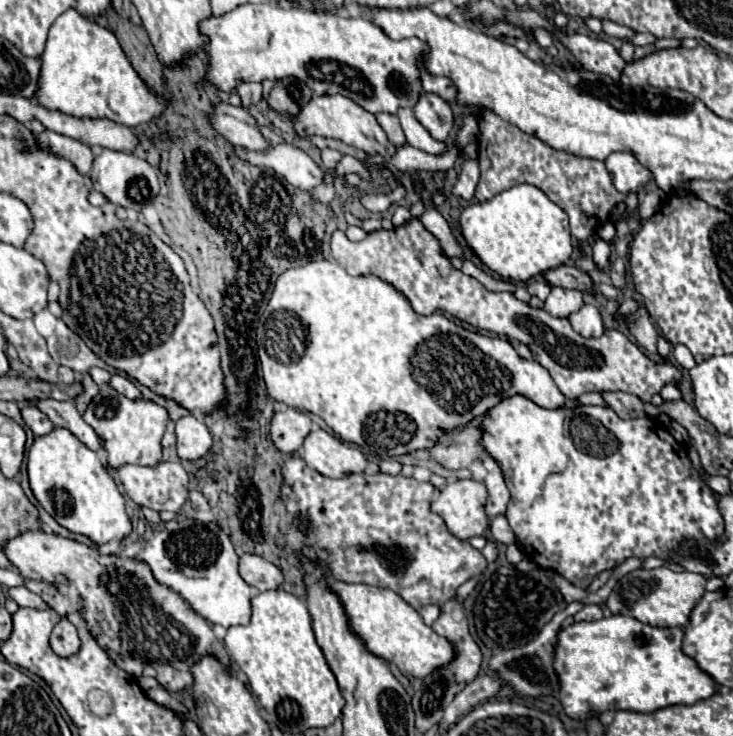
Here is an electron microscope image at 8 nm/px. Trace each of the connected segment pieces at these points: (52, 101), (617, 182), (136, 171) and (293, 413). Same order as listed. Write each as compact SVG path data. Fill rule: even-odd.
M76 10L60 14L50 26L44 62L40 58L40 64L36 100L48 110L58 110L76 118L108 118L130 128L162 114L164 100L148 92L114 34Z
M610 154L610 158L606 160L606 168L616 190L622 194L640 192L646 184L654 180L652 172L642 166L632 154Z
M104 148L104 152L94 158L90 178L94 188L102 192L112 204L124 206L128 210L138 210L140 206L130 196L130 188L138 180L148 182L148 192L158 192L158 178L154 168L130 152Z
M288 408L286 412L276 412L270 424L270 434L276 448L284 454L294 454L302 448L304 438L310 434L312 420L296 408Z

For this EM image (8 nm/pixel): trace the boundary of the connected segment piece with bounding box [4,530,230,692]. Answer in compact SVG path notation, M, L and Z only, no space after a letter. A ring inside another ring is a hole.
M28 530L6 540L4 552L8 560L20 570L26 588L40 594L44 602L50 604L56 612L62 612L62 608L66 612L82 610L98 644L106 652L110 652L112 660L128 674L134 674L138 678L144 668L144 662L152 664L158 670L158 682L166 690L180 692L182 688L192 686L190 666L200 656L214 654L218 660L230 666L228 654L224 646L214 638L208 622L200 614L196 614L178 592L160 584L144 560L128 558L128 556L114 556L114 554L100 554L92 546L86 546L70 538L62 538L58 534L48 534L44 530Z

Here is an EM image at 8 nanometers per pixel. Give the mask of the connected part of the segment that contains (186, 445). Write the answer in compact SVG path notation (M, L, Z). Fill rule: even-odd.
M188 414L176 422L178 456L182 460L204 458L212 448L212 436L204 420L196 414Z

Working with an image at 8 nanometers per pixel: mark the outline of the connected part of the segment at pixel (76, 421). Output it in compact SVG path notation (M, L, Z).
M44 398L44 400L36 400L34 406L38 406L52 420L54 426L68 428L78 440L82 440L92 450L100 450L102 448L102 442L100 442L98 434L94 434L94 430L90 430L90 426L82 420L82 416L78 414L74 402Z

